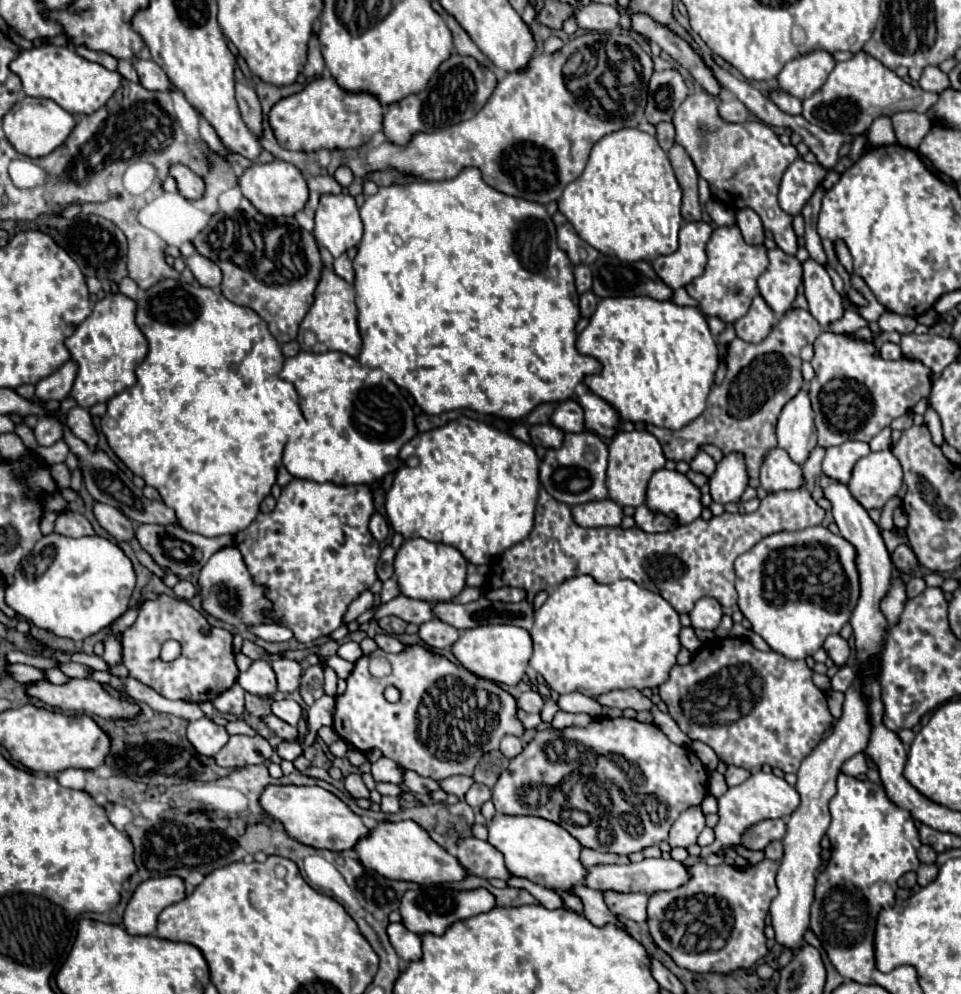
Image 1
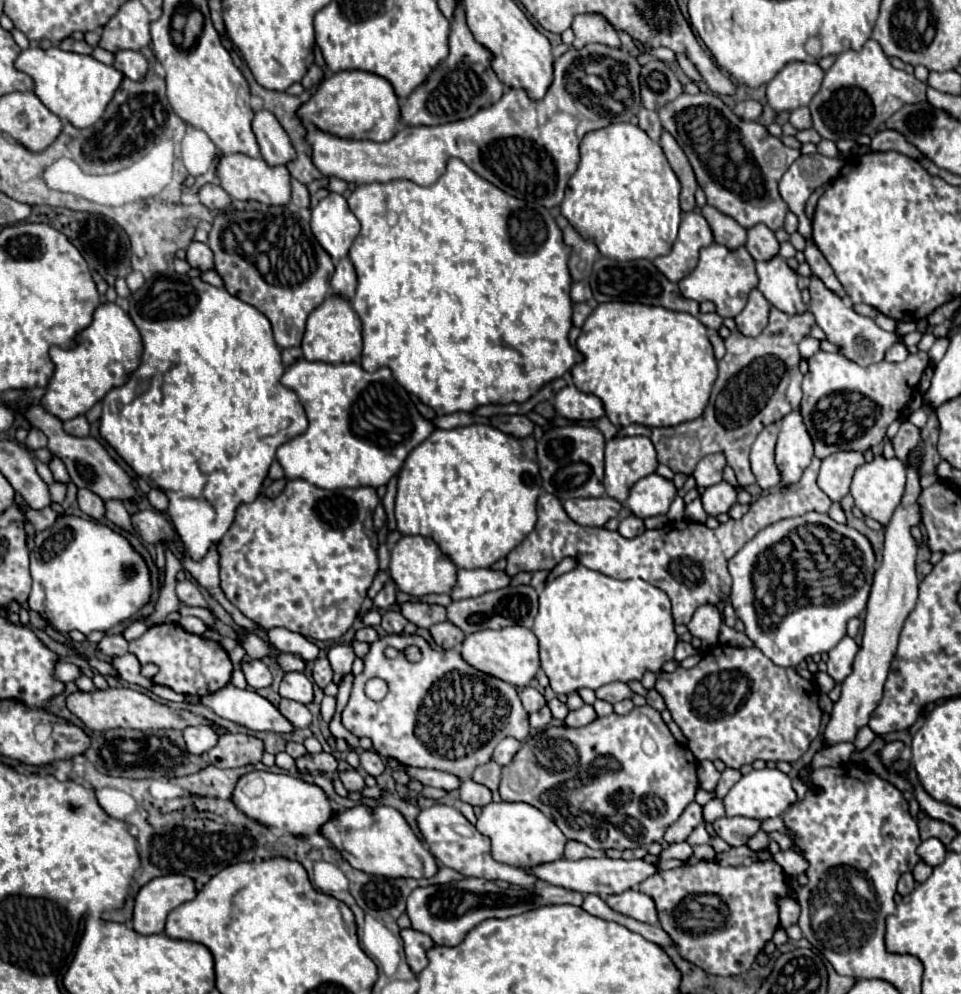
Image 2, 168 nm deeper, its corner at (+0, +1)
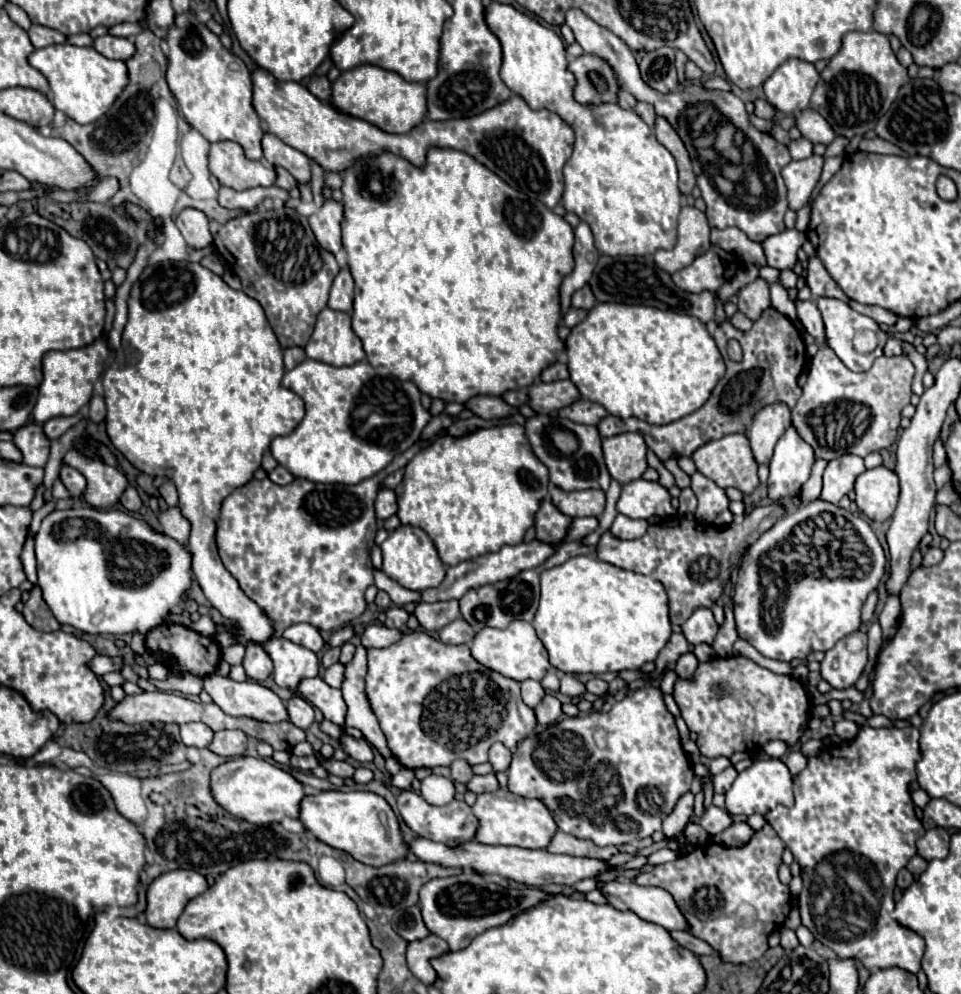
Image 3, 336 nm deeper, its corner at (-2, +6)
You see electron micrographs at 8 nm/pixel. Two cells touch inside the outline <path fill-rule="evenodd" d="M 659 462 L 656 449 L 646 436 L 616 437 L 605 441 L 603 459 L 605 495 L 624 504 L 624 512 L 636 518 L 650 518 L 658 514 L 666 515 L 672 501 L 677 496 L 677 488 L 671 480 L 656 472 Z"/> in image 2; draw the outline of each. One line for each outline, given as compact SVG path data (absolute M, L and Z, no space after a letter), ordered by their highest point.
M646 436L616 437L605 441L603 459L605 495L624 504L628 498L630 487L636 484L638 480L655 474L658 465L656 449L650 438L646 438Z
M650 474L630 487L624 503L624 512L636 518L650 518L658 514L666 515L672 501L677 496L677 488L671 480Z

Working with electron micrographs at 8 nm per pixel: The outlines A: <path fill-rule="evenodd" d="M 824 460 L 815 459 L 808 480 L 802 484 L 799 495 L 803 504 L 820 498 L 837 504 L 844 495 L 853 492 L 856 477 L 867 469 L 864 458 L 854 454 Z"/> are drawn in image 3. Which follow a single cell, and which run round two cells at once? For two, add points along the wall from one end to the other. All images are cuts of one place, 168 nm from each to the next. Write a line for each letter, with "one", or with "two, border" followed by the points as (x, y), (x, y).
A: two, border (827, 461), (822, 471), (821, 497)

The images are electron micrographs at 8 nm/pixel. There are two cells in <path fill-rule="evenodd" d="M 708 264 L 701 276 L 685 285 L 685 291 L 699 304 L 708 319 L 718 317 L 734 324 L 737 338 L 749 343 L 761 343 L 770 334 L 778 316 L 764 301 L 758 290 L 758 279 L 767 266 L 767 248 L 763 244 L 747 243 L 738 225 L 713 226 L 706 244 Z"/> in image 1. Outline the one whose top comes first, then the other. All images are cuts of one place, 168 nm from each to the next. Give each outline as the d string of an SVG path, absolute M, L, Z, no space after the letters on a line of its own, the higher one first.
M738 225L713 226L706 244L708 264L701 276L685 285L685 291L699 304L708 319L718 317L724 323L734 324L750 310L752 300L760 294L758 279L767 266L767 248L763 244L747 243Z
M758 294L752 300L750 310L746 315L734 323L737 338L749 343L761 343L770 334L778 316L772 311L768 303Z

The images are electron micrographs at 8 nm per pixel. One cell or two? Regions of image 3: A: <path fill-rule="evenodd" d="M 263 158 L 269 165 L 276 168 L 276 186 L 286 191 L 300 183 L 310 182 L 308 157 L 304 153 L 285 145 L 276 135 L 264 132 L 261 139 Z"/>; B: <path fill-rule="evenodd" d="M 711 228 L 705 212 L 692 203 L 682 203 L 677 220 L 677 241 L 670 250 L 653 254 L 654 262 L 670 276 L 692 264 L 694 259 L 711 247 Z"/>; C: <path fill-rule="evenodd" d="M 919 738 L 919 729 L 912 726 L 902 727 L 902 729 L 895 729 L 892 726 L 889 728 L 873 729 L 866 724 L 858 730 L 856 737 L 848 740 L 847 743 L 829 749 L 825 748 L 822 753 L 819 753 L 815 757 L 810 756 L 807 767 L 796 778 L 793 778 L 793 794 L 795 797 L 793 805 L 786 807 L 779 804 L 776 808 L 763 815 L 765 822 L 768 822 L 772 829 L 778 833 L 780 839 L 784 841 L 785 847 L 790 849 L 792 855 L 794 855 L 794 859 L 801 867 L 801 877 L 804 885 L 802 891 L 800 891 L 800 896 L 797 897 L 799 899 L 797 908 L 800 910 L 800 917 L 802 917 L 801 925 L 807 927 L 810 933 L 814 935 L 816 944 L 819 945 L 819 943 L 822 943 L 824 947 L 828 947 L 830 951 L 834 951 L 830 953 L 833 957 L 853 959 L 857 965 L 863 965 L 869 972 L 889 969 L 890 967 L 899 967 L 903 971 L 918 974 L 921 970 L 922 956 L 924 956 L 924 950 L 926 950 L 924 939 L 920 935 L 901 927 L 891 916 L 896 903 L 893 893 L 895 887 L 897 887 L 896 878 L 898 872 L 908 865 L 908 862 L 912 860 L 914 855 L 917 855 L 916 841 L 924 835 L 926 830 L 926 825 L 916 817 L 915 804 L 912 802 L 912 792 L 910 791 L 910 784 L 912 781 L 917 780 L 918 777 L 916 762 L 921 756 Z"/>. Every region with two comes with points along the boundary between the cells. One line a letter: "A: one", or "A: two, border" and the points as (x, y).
A: two, border (275, 167), (285, 168), (299, 183)
B: one
C: one

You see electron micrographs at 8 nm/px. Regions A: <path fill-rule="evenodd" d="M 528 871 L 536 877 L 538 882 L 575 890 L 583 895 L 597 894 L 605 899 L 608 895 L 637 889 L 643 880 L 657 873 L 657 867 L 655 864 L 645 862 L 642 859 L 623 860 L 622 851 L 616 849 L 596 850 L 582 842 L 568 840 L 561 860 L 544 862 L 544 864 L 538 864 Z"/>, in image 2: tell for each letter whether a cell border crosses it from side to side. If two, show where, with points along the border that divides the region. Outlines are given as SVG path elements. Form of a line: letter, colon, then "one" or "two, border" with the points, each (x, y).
A: two, border (562, 857), (572, 860), (581, 857), (621, 857)

